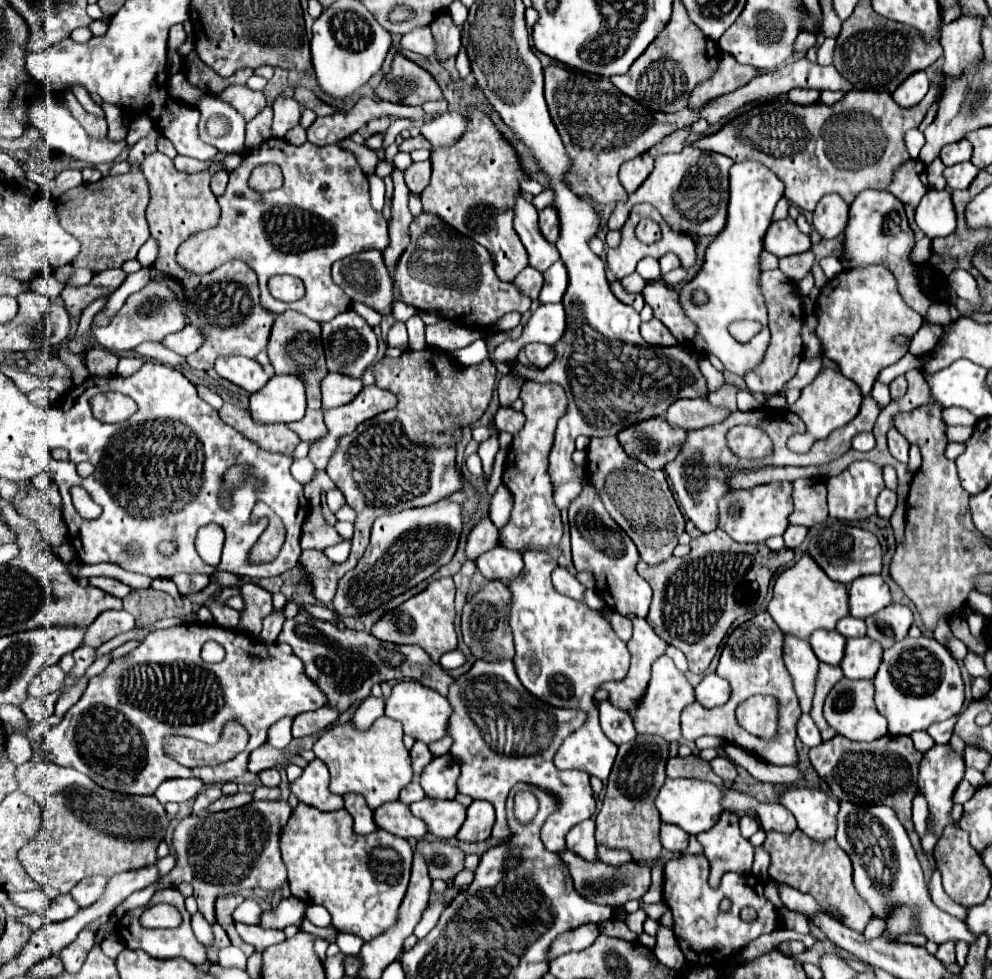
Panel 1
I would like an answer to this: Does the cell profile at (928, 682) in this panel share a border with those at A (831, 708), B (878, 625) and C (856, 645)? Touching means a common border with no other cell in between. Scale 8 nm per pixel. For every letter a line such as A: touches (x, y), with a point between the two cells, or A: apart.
A: touches (876, 706)
B: touches (895, 641)
C: touches (879, 665)

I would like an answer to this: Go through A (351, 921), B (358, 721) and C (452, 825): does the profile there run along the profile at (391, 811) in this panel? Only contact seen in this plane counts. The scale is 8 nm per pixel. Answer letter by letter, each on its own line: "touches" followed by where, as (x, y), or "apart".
A: touches (394, 834)
B: apart
C: touches (420, 819)

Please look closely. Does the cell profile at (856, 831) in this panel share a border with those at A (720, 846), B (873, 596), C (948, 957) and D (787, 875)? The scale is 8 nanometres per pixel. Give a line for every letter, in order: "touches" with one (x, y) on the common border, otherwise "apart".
A: apart
B: apart
C: touches (947, 938)
D: touches (852, 876)

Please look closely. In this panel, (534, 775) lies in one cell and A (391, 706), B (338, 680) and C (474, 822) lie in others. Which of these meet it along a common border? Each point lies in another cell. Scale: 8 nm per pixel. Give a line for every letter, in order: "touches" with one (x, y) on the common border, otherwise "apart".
A: touches (450, 714)
B: touches (449, 687)
C: touches (493, 808)

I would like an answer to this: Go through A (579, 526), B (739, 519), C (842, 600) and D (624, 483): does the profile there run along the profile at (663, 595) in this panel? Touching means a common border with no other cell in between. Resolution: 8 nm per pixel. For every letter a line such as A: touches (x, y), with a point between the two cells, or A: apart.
A: touches (648, 585)
B: touches (738, 541)
C: touches (784, 566)
D: touches (657, 563)

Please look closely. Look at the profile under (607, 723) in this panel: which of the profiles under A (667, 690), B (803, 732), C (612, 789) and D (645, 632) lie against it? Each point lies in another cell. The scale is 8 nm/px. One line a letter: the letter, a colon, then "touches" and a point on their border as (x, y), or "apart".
A: touches (633, 725)
B: apart
C: touches (628, 741)
D: touches (619, 707)

